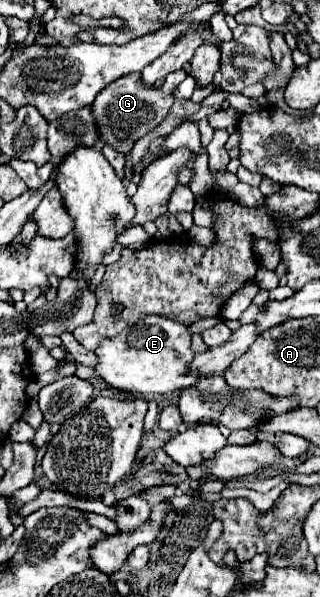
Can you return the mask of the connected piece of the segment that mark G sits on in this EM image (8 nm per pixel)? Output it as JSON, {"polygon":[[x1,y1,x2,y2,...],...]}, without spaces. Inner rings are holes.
{"polygon":[[178,70,178,72,172,72,170,76,164,78,162,88,146,88,140,84,140,72,132,72,132,74,122,76,120,80,112,82,112,84,108,84,94,100,94,118,98,120,98,130,100,130,102,142,110,144,118,152,126,154,130,150,130,146,140,136,150,132,154,126,158,126,168,116,170,106,174,104,172,92,184,78,186,78,186,70],[114,130,128,130,128,136,118,138,114,134]]}

